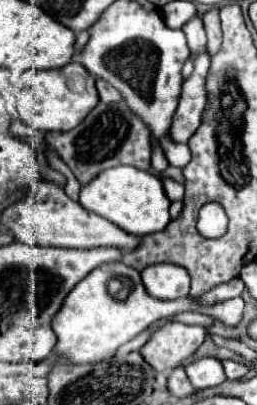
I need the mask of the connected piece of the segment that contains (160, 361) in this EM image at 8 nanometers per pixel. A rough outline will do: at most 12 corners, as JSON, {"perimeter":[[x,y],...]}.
{"perimeter":[[169,321],[141,347],[155,371],[171,371],[203,343],[203,325]]}

